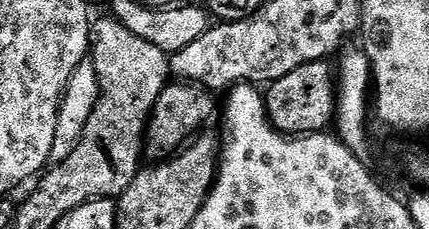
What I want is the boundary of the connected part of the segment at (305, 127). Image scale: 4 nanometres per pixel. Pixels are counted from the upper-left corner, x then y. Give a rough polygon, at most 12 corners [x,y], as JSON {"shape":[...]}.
{"shape":[[296,66],[265,89],[266,118],[287,138],[331,127],[336,72]]}

